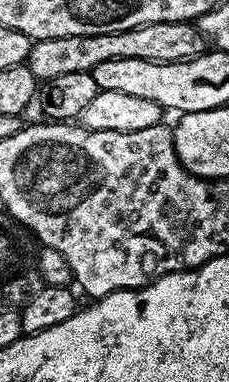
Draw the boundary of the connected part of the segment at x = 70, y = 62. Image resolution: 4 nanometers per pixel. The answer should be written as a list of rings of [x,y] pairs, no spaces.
[[[180,20],[179,22],[155,22],[111,34],[39,40],[30,47],[27,63],[37,81],[44,82],[51,78],[59,78],[59,74],[92,72],[95,66],[99,66],[99,62],[107,62],[111,58],[143,58],[147,62],[170,64],[201,56],[206,50],[205,35],[196,23]]]

